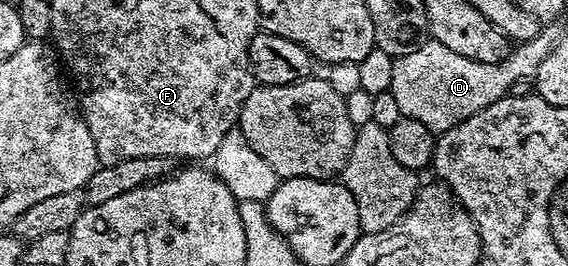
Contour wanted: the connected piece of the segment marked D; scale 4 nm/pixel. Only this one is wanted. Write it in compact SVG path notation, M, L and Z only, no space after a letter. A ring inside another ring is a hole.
M427 40L416 52L394 59L389 92L394 94L402 116L420 120L420 124L435 132L450 130L496 100L507 97L517 81L537 79L542 58L536 56L526 62L526 50L525 45L518 44L502 62L478 63L443 44Z

